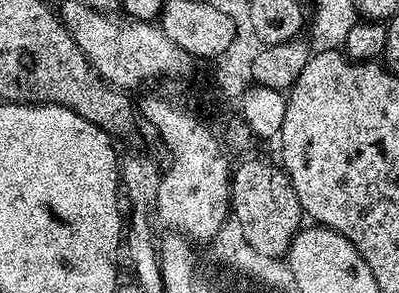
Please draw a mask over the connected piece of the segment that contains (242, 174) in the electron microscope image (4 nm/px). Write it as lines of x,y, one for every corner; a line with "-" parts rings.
247,157
240,165
234,166
231,174
231,207
233,221
239,224
239,233
243,236
242,244
257,251
260,255
286,258
290,253
295,237
299,234
305,221
301,203
297,199
297,191
293,191
289,175
283,170
282,164
270,161
267,157

